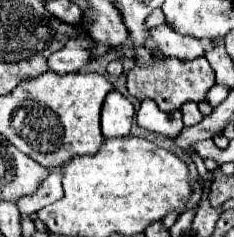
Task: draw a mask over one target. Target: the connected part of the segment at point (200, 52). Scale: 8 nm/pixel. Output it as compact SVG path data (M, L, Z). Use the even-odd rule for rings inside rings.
M159 25L149 31L147 47L151 51L161 49L167 57L197 59L213 49L213 41L211 39L195 39L191 35L177 35L177 31L173 31L173 27Z

